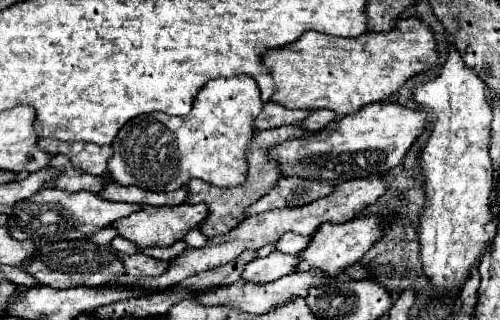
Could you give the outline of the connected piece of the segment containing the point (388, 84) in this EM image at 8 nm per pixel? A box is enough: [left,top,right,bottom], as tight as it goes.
[264,17,438,117]

